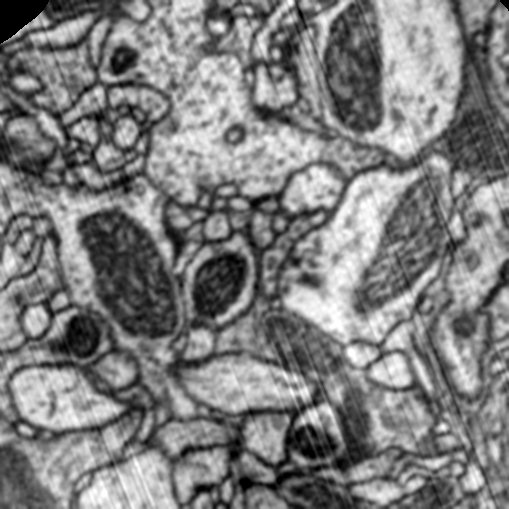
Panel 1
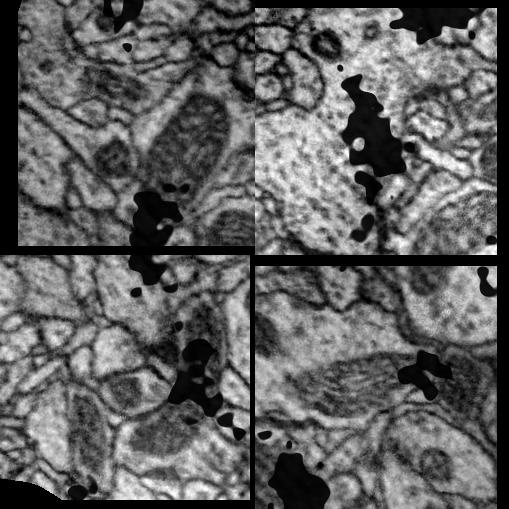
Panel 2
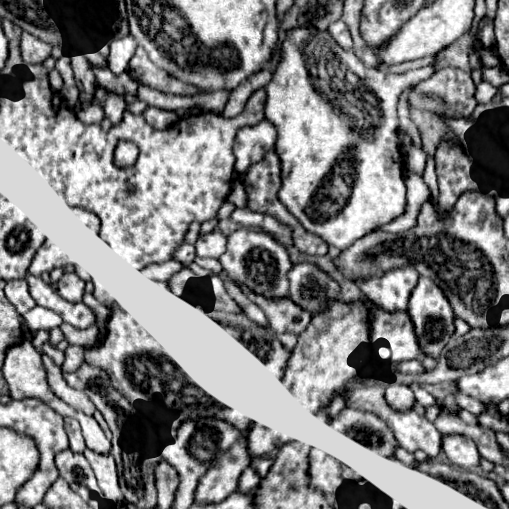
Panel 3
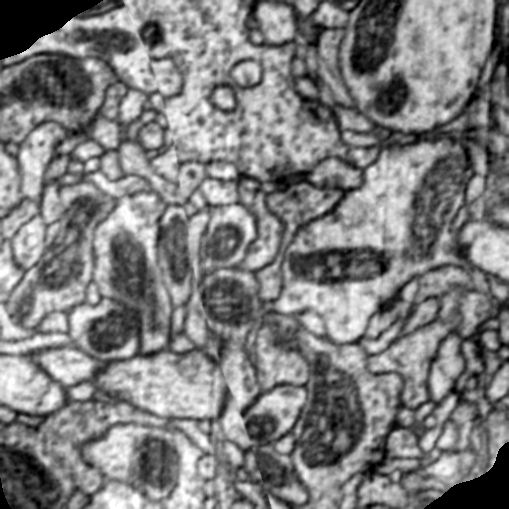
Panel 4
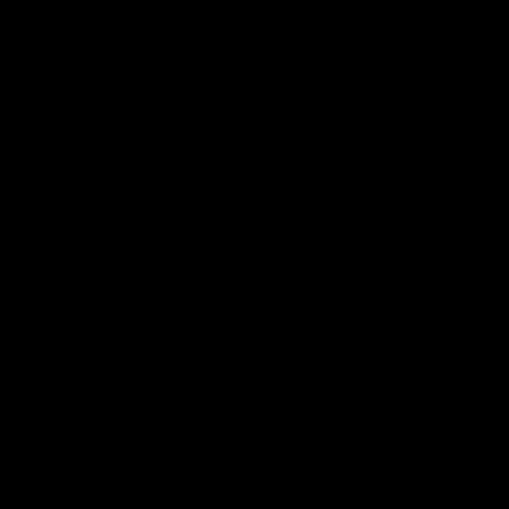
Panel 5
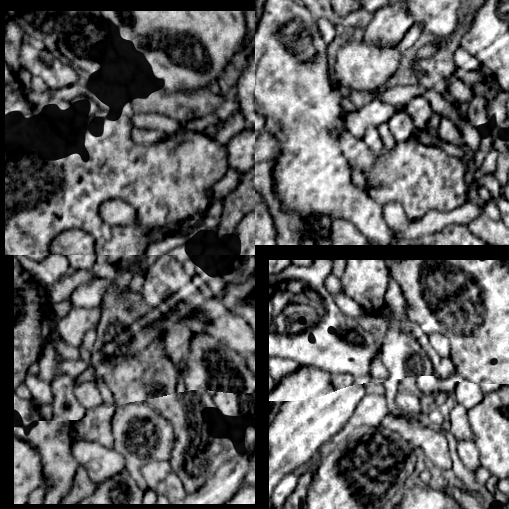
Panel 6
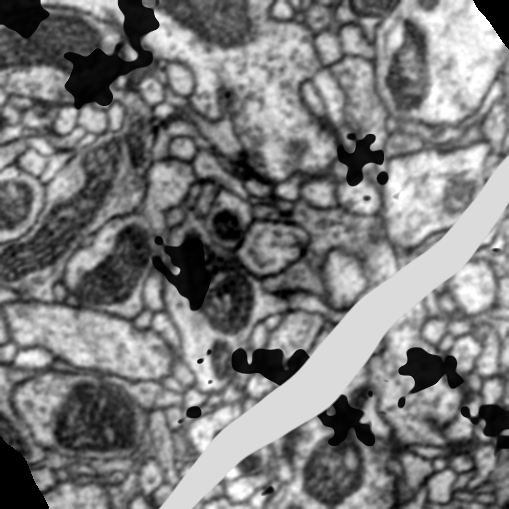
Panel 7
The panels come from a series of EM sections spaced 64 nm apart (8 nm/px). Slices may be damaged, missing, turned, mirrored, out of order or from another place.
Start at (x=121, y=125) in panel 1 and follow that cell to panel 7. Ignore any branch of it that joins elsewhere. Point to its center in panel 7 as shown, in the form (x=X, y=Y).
(x=152, y=93)

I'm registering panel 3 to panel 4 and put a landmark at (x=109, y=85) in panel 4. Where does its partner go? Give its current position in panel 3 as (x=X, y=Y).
(x=7, y=291)

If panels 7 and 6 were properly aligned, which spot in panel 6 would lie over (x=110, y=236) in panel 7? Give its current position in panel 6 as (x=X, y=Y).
(x=190, y=363)

